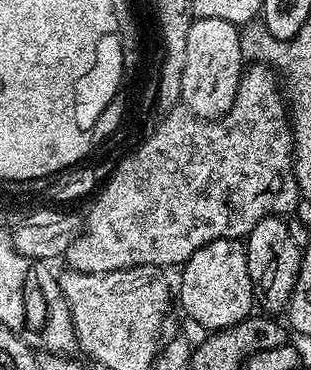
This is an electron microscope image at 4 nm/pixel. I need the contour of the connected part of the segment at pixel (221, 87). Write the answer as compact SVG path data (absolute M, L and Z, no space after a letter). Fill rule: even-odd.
M194 18L192 25L188 28L188 53L184 60L181 105L187 106L193 114L201 118L221 118L223 114L227 114L232 108L244 73L242 62L244 63L242 34L235 23L215 18Z

